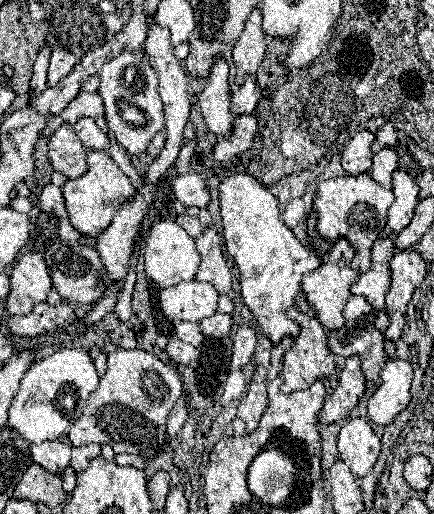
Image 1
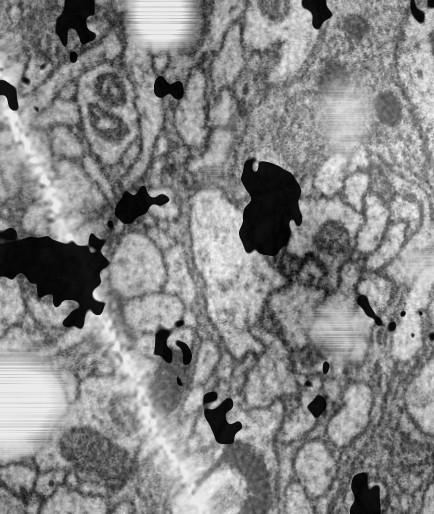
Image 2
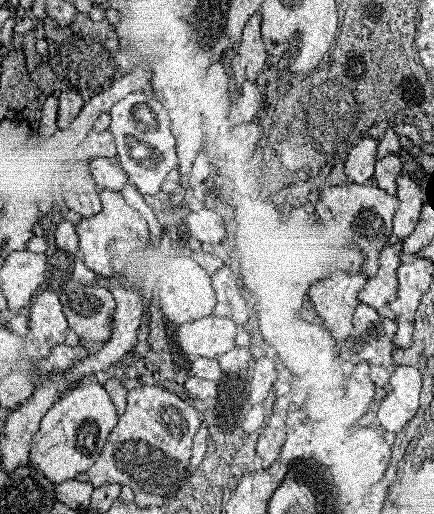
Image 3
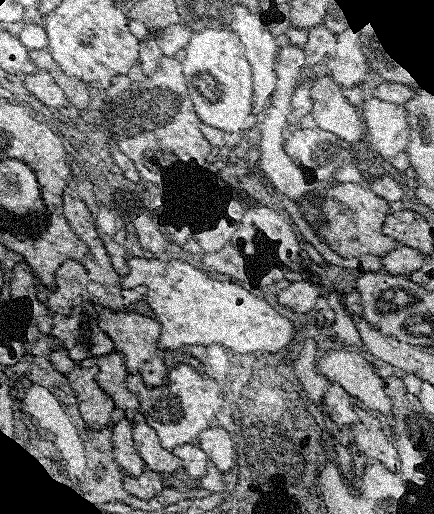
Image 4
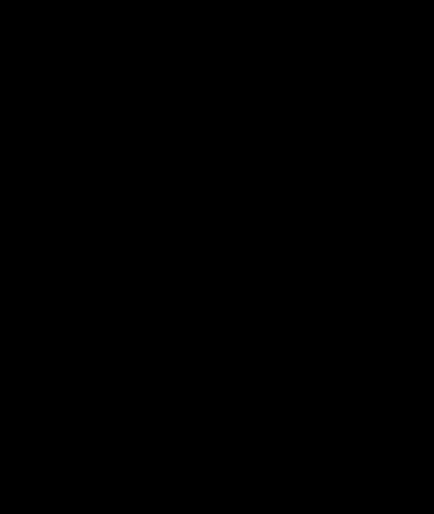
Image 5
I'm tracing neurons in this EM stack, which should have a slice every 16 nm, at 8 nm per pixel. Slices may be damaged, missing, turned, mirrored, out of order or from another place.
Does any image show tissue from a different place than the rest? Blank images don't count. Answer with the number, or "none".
none

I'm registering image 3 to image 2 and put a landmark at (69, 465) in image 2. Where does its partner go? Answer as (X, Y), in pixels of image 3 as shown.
(123, 477)

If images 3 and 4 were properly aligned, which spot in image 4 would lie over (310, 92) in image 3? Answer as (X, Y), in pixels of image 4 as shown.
(303, 455)

